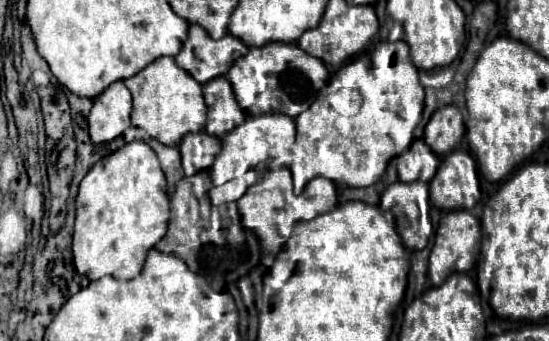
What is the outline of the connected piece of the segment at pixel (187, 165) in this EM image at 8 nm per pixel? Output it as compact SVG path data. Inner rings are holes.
M186 134L180 142L180 154L182 154L182 168L186 176L192 176L200 170L208 170L220 150L220 140L206 134Z

